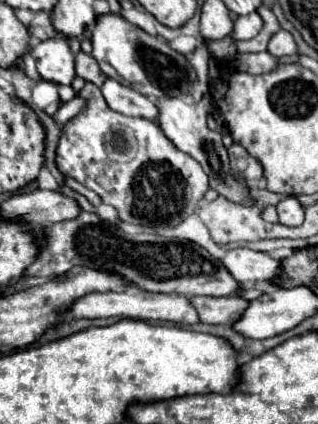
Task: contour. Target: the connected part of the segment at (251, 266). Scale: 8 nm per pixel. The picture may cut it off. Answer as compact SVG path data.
M231 249L227 251L223 265L231 271L231 275L239 281L275 281L281 273L281 261L269 257L267 253L251 251L251 249Z

